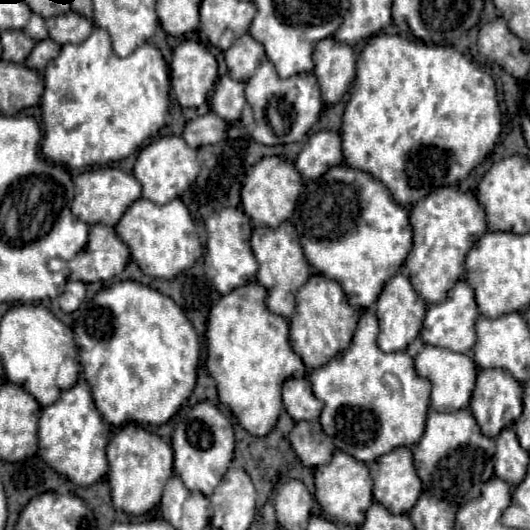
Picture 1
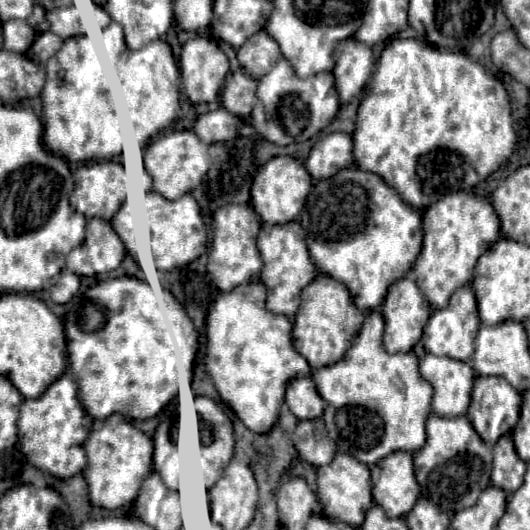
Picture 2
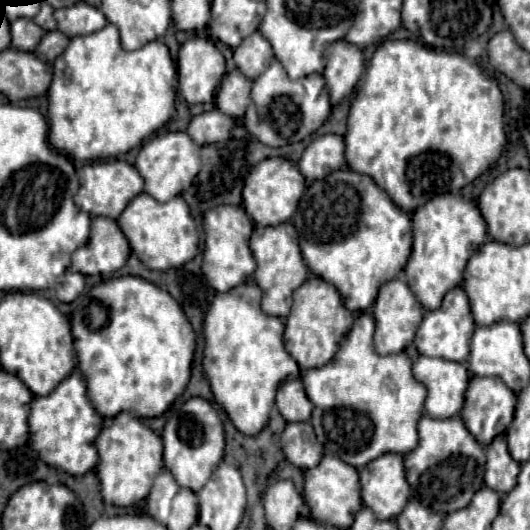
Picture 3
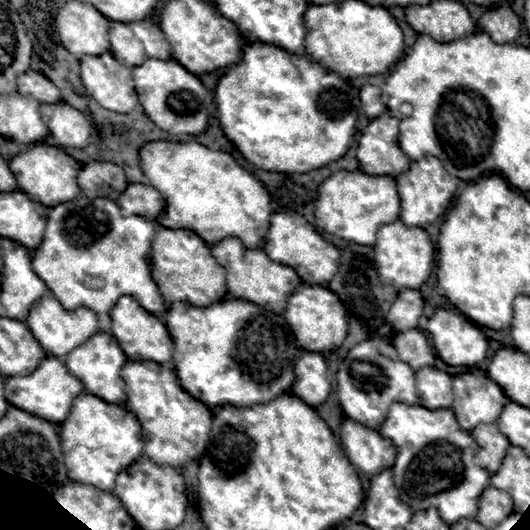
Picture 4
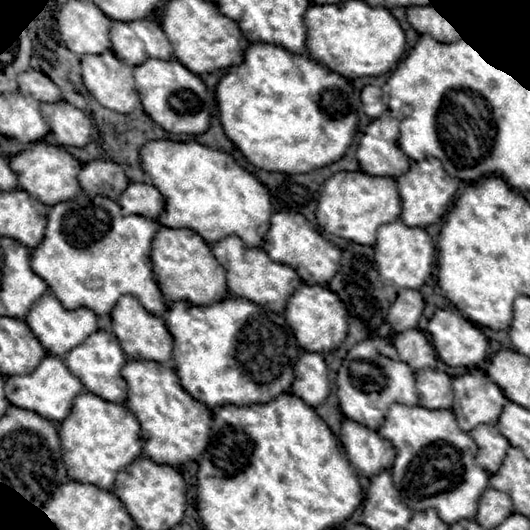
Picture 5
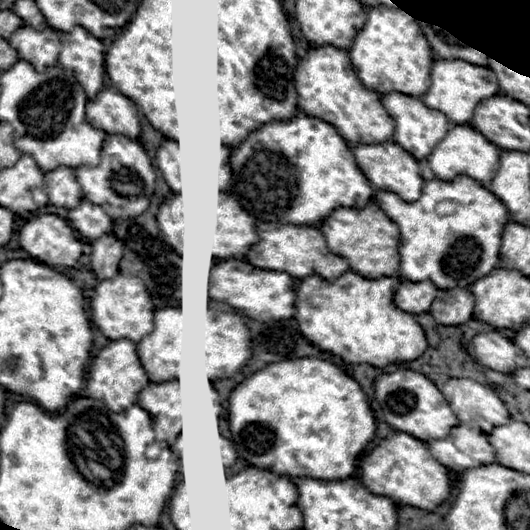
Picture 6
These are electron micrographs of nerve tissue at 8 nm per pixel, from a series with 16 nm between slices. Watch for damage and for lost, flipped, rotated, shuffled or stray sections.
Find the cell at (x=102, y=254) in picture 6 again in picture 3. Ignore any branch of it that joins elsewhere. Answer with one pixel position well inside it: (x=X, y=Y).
(x=213, y=127)

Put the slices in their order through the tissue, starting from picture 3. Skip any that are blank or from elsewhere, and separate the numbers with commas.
3, 2, 5, 4, 1, 6

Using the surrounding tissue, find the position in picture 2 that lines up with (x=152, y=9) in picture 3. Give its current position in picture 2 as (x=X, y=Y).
(x=154, y=9)

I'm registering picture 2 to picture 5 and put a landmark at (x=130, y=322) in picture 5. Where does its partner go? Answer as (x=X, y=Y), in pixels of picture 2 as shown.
(x=403, y=330)

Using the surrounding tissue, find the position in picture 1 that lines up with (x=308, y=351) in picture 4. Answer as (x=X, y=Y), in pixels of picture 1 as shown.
(x=300, y=175)

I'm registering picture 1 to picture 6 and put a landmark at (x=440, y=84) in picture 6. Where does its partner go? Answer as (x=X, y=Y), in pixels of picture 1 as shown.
(x=502, y=327)

